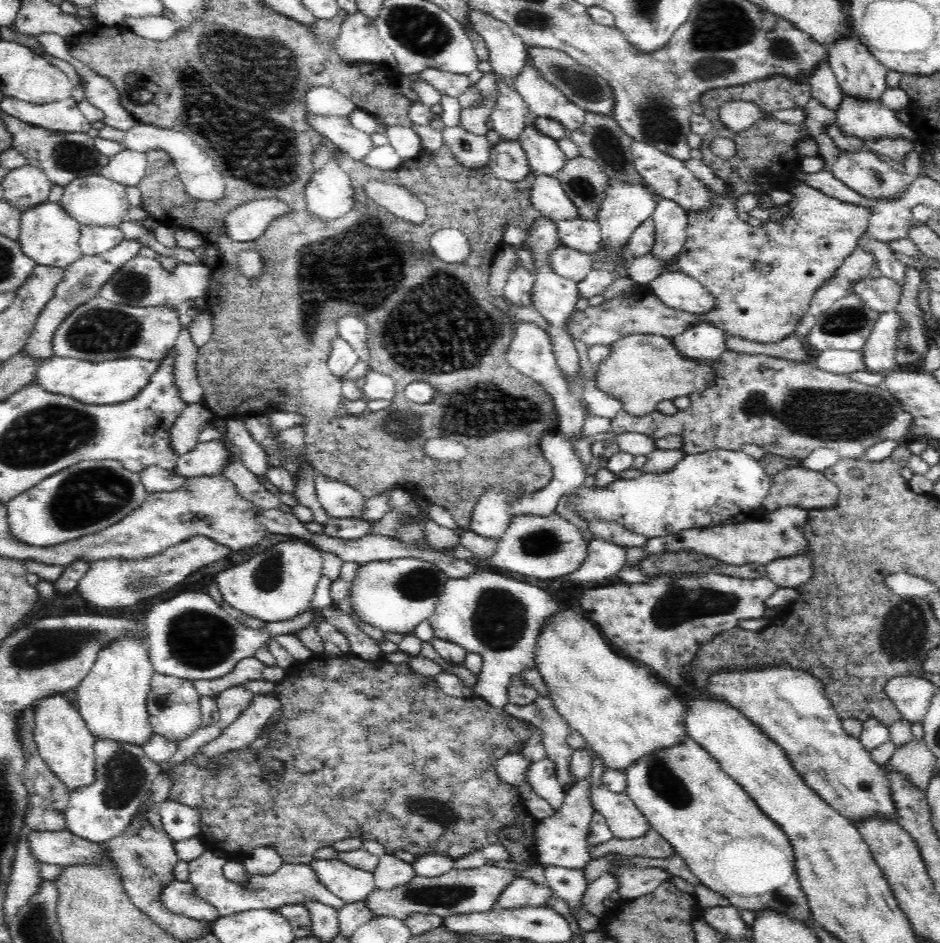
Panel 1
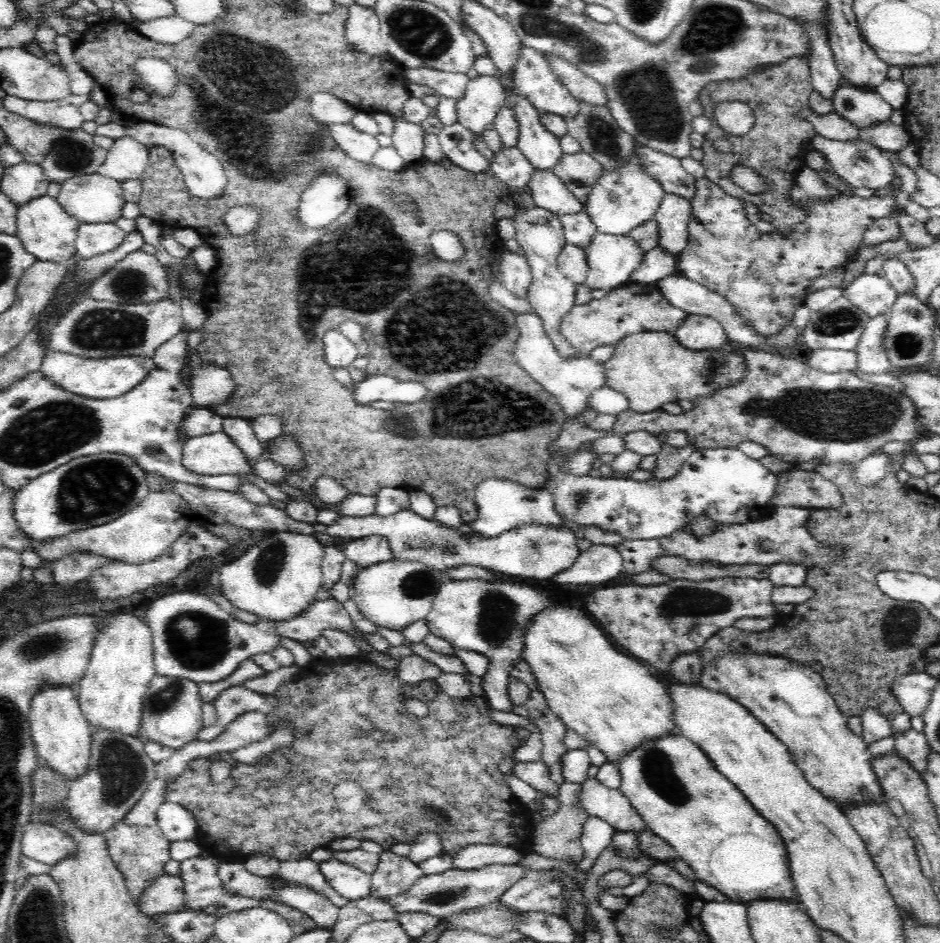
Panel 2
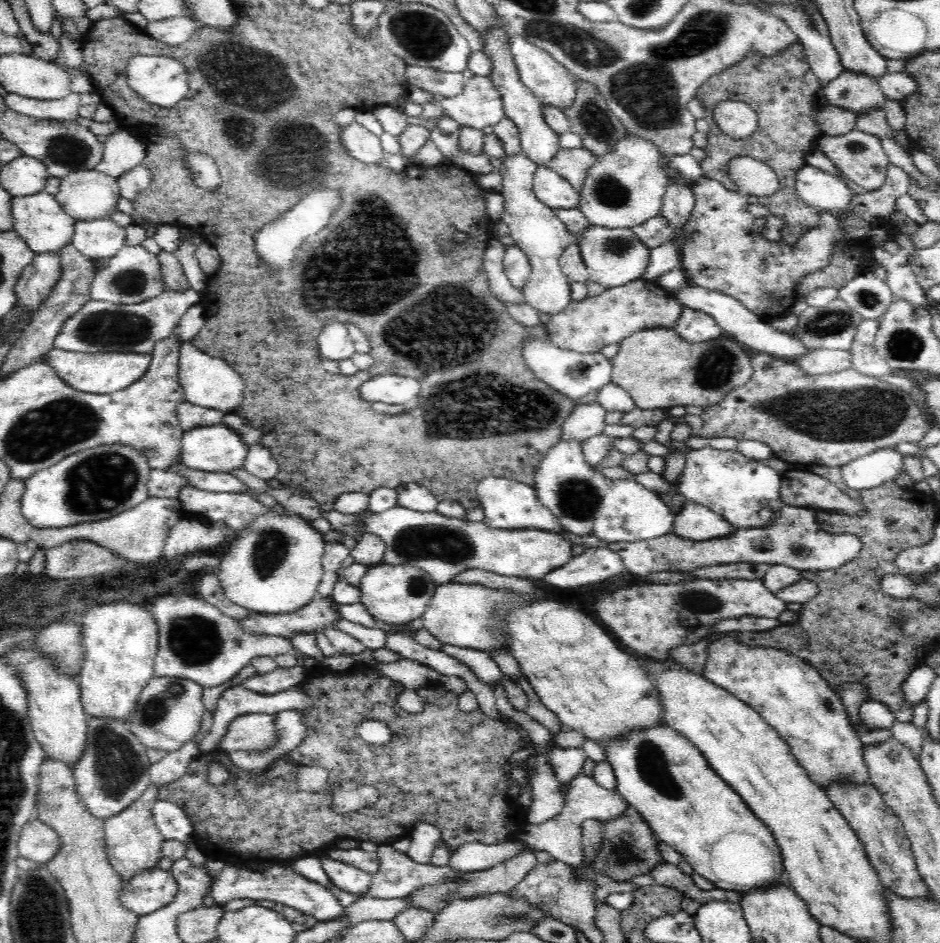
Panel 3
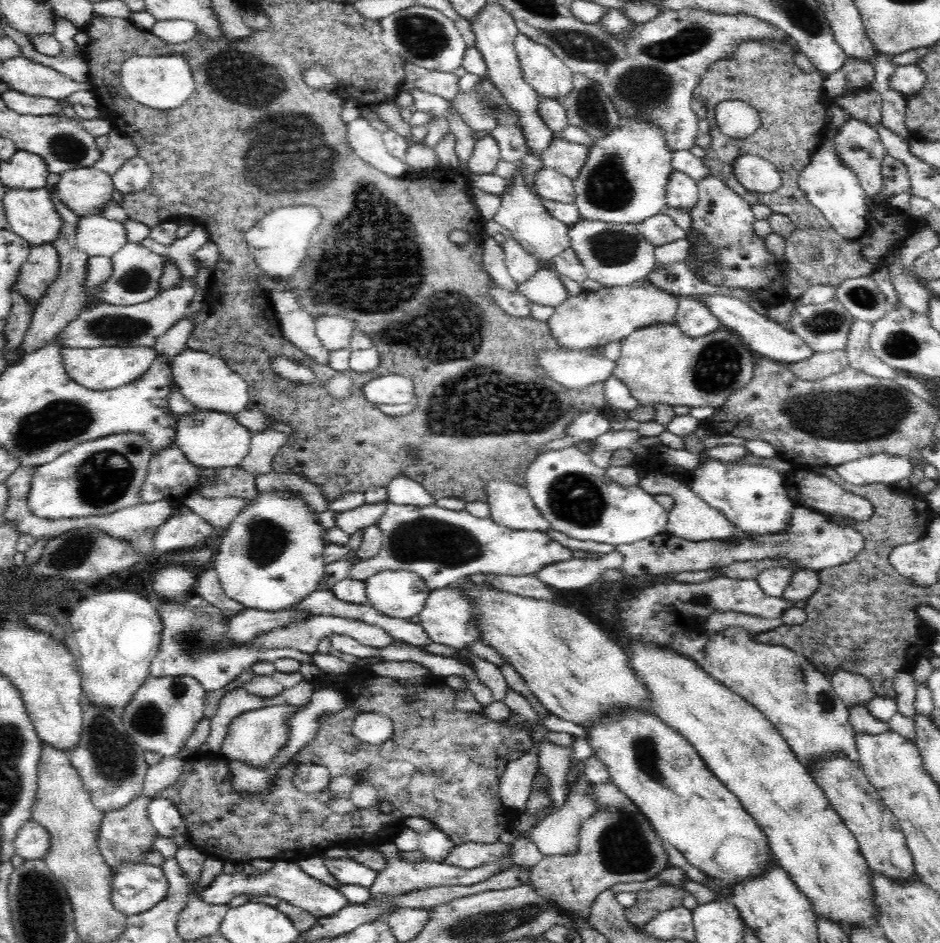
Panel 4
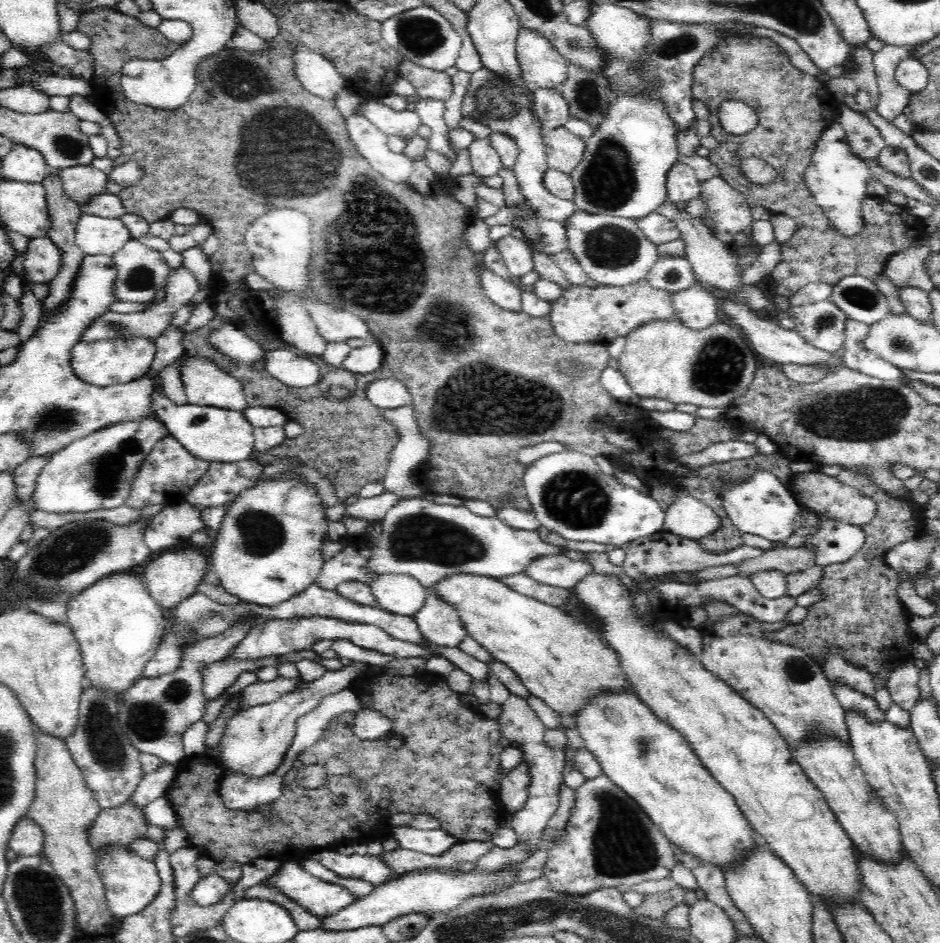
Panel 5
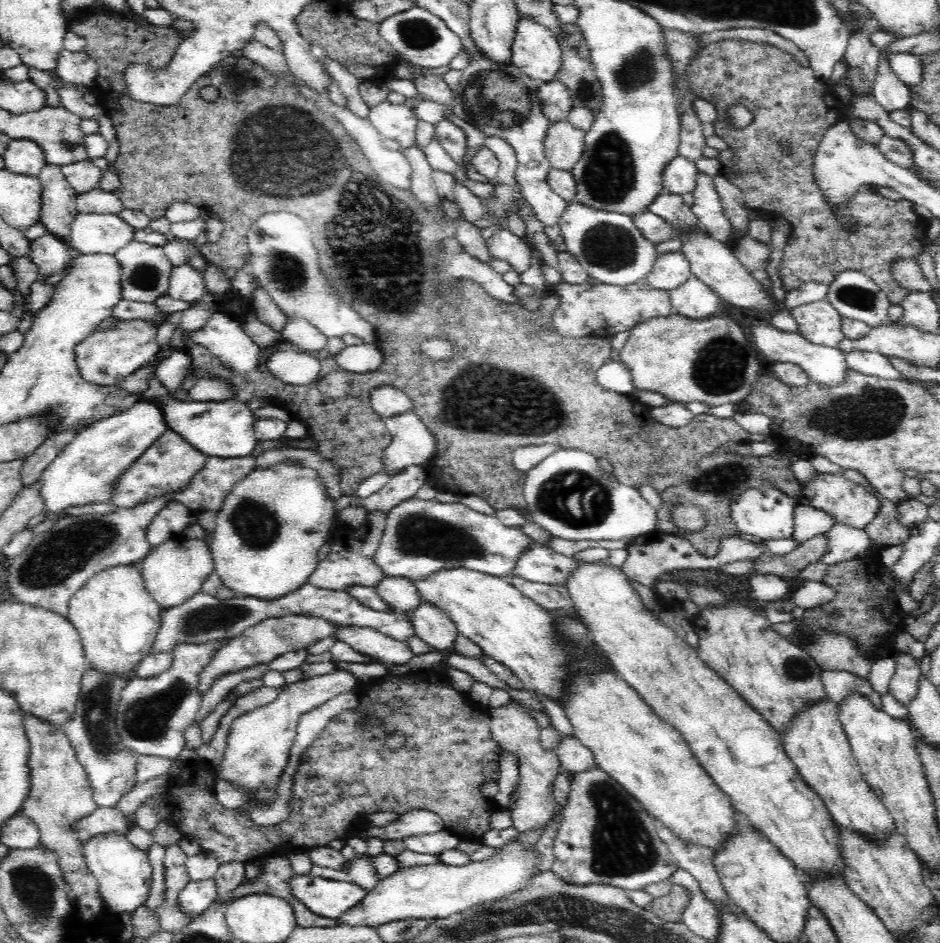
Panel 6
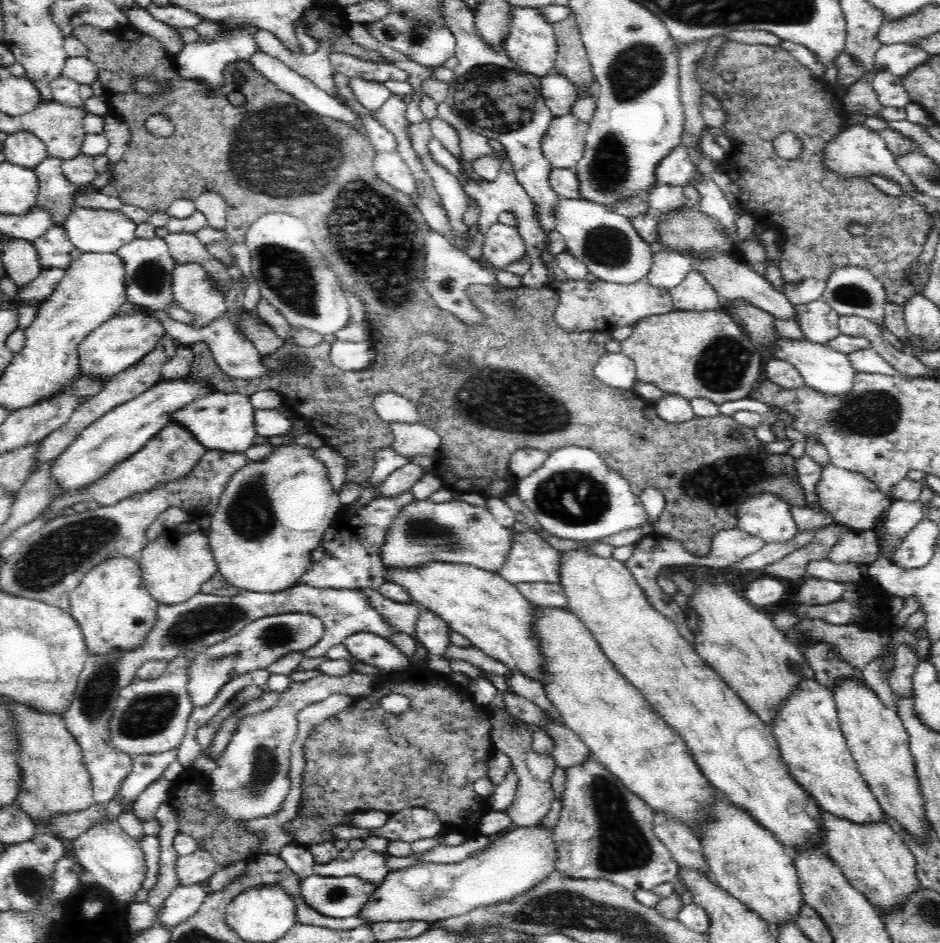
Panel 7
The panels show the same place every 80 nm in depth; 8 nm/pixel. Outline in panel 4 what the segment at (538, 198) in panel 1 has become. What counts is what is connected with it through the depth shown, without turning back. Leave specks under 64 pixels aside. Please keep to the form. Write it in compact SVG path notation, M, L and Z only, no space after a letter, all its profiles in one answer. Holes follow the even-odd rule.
M542 168L534 176L534 189L552 203L575 204L577 194L572 180L557 170Z

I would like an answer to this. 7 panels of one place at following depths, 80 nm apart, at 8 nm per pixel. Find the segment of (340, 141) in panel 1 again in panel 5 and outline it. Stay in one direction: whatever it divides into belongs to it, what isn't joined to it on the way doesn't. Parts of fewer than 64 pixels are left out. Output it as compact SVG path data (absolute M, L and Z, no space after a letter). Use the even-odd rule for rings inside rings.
M356 114L345 120L349 138L370 167L386 179L408 184L414 170L411 159L403 153L392 153L387 135L365 116Z

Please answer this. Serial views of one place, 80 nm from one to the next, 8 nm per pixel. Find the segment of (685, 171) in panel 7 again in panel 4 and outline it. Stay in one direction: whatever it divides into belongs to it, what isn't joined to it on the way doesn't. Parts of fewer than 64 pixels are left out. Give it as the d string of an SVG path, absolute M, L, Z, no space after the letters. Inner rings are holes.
M674 170L667 185L666 208L680 208L689 213L699 200L697 186L689 175Z

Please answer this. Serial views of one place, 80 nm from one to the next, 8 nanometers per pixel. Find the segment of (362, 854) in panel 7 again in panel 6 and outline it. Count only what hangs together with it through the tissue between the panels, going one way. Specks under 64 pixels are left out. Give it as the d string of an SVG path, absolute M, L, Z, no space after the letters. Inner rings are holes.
M368 853L364 854L364 856L356 855L350 862L348 870L336 870L319 864L313 864L310 873L314 876L327 878L328 880L355 884L368 893L371 892L379 881L376 878L377 874L375 874L375 870L369 864L370 857L372 856Z

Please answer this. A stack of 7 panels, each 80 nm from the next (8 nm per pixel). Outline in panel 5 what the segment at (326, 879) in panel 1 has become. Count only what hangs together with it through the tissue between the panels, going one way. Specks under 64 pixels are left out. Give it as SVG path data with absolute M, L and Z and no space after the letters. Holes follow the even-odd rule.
M331 847L317 850L310 854L312 859L318 859L326 868L332 869L340 878L359 878L373 887L382 884L383 880L391 873L377 856L370 854L351 855L340 854Z

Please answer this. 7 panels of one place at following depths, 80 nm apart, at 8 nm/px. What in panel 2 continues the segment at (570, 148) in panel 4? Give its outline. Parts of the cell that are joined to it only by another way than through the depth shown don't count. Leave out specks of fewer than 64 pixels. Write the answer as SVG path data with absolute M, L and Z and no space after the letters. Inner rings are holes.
M580 152L562 157L561 164L553 171L582 207L589 204L592 190L605 176L605 170L594 157Z

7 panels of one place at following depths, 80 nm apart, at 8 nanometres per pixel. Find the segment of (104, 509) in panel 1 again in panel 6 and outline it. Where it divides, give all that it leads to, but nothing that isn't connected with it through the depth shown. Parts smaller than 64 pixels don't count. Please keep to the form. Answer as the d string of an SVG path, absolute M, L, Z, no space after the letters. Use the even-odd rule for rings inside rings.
M142 400L128 411L122 415L106 418L76 434L42 471L39 495L45 510L31 518L27 527L32 528L45 520L48 515L72 506L78 508L96 502L114 504L114 496L122 474L168 430L162 413L153 402Z

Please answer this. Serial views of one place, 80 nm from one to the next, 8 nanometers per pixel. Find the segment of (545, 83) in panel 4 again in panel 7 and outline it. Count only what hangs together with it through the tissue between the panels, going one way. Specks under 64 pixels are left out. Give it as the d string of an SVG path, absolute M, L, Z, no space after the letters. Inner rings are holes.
M513 6L512 11L514 11L514 20L512 20L510 34L504 42L504 50L525 73L534 74L542 79L548 76L556 66L558 41L555 30L551 23L534 7Z

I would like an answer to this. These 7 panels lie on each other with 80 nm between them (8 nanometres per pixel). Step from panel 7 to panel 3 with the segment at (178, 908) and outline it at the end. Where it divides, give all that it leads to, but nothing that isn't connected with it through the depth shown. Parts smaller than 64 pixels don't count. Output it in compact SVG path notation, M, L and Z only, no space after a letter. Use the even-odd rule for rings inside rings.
M274 862L271 868L264 871L250 871L240 864L225 863L222 870L216 874L214 882L214 903L221 905L234 900L234 898L250 898L258 903L268 901L286 905L300 912L314 916L320 922L332 922L343 912L343 906L328 893L328 891L315 882L310 882L301 876L295 876L286 862Z

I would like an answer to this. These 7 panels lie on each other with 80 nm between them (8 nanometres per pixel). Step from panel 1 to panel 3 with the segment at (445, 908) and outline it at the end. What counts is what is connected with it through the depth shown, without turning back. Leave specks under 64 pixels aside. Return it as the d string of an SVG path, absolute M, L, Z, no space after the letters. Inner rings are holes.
M532 848L524 850L520 856L506 863L500 863L486 870L465 873L458 871L451 879L439 883L428 883L419 886L406 896L406 903L410 908L421 908L433 915L440 914L446 906L455 901L472 901L483 897L492 897L498 894L509 894L514 886L538 864L535 851Z

